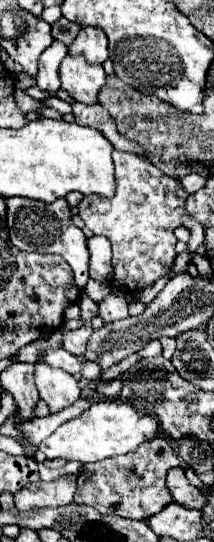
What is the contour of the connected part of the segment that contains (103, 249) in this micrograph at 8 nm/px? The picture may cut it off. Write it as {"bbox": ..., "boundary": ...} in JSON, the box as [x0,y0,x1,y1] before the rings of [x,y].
{"bbox":[86,236,112,282],"boundary":[[[92,236],[86,240],[86,244],[88,244],[88,252],[90,252],[90,278],[98,280],[98,282],[112,280],[110,240],[104,236]]]}

